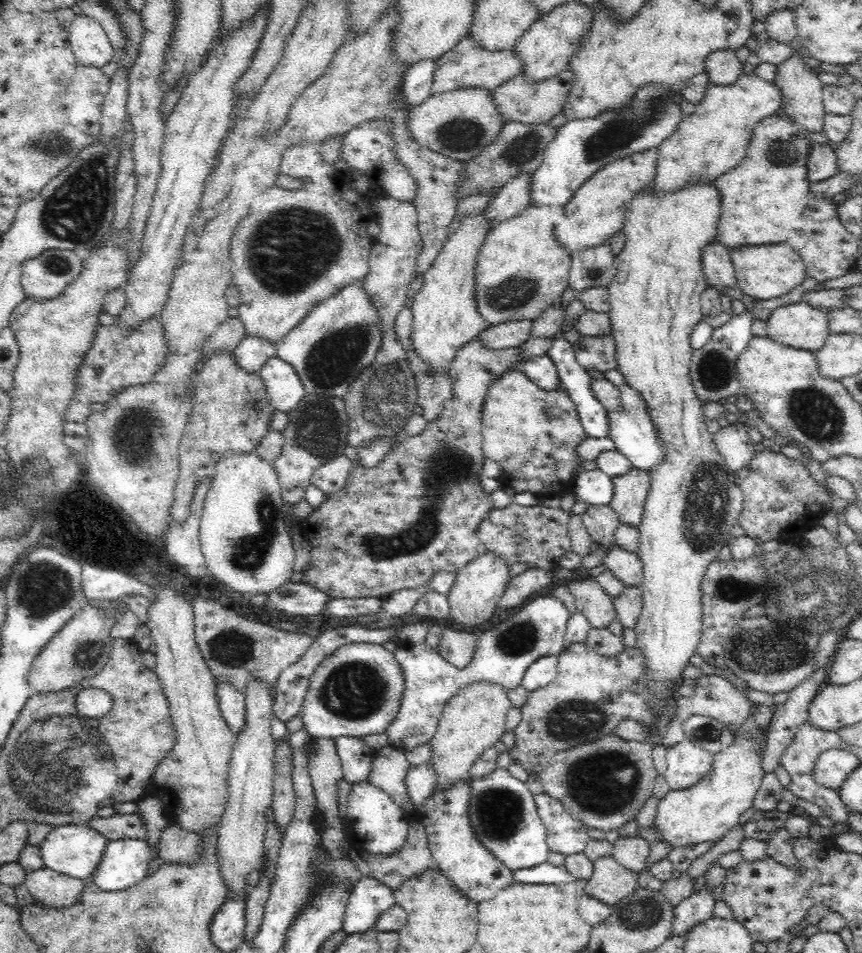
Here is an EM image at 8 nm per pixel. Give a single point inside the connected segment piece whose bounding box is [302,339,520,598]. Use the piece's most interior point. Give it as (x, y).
(393, 526)

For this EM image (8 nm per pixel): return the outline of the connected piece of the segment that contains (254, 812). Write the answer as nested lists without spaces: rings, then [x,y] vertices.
[[[250,681],[245,694],[246,722],[236,738],[229,760],[229,799],[217,832],[217,857],[220,877],[227,886],[227,898],[244,898],[250,890],[248,876],[256,870],[264,855],[263,843],[266,830],[264,812],[272,802],[274,779],[274,739],[270,735],[273,705],[270,688],[264,682]]]

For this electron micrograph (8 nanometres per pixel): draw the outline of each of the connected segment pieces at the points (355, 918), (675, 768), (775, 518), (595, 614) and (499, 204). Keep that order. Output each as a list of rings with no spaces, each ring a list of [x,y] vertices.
[[[362,877],[353,886],[342,930],[356,934],[372,929],[376,919],[391,906],[396,905],[394,891],[376,878]]]
[[[684,739],[665,750],[667,769],[666,786],[671,790],[684,790],[694,786],[712,766],[713,753]]]
[[[777,448],[755,450],[751,462],[735,473],[735,481],[743,494],[738,524],[758,545],[769,540],[780,544],[798,541],[817,525],[824,510],[831,506],[832,491],[814,479],[804,465],[804,459],[786,457]]]
[[[573,580],[569,581],[567,588],[576,598],[576,607],[588,620],[591,628],[606,630],[612,622],[618,620],[618,614],[613,606],[613,598],[601,588],[598,582]]]
[[[520,174],[499,188],[488,201],[484,215],[491,220],[492,229],[509,218],[519,215],[530,204],[530,178],[533,174]]]

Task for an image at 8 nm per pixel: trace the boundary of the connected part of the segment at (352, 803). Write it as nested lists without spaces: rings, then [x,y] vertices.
[[[369,781],[353,784],[347,801],[347,818],[354,830],[353,845],[370,854],[390,855],[404,846],[408,838],[408,815],[381,788]]]

